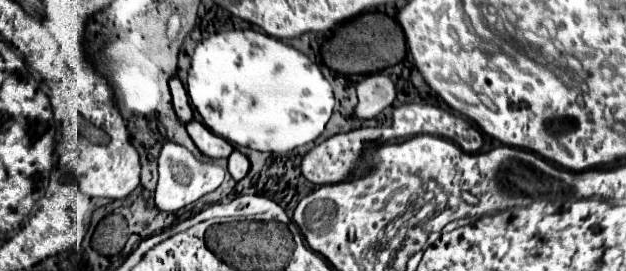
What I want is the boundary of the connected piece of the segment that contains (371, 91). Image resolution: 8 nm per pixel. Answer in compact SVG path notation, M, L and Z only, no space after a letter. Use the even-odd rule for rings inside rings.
M383 73L367 75L363 81L357 83L357 97L359 97L359 103L355 107L355 115L359 119L371 119L371 117L379 115L385 107L389 107L395 101L395 83Z

